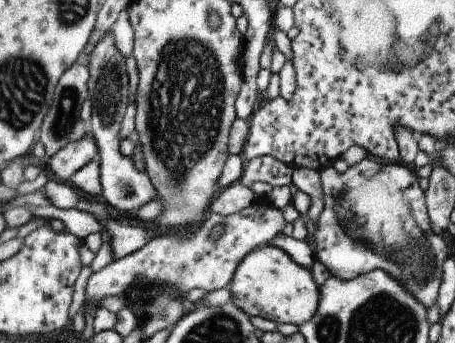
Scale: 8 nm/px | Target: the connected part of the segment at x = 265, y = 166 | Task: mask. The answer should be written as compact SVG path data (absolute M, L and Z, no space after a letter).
M260 157L260 159L244 161L244 171L238 181L244 183L246 187L250 187L254 181L264 181L270 183L272 187L288 187L292 183L290 175L292 175L292 167L272 157Z

